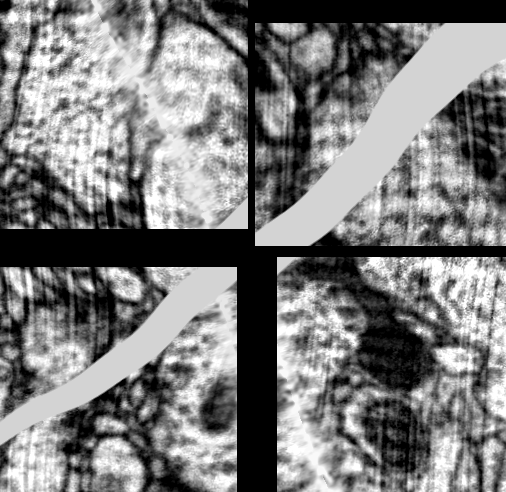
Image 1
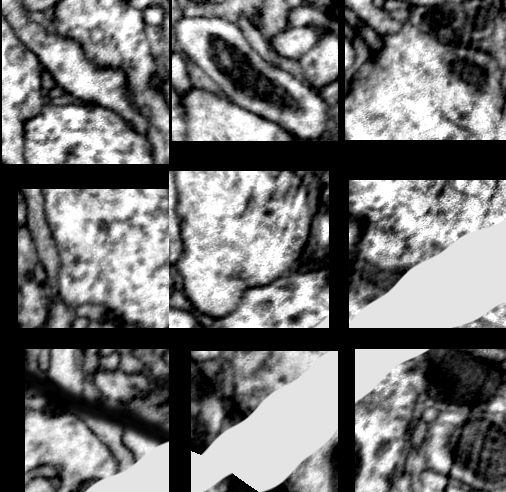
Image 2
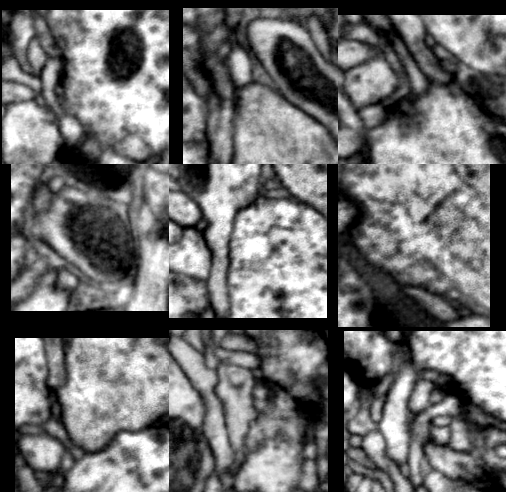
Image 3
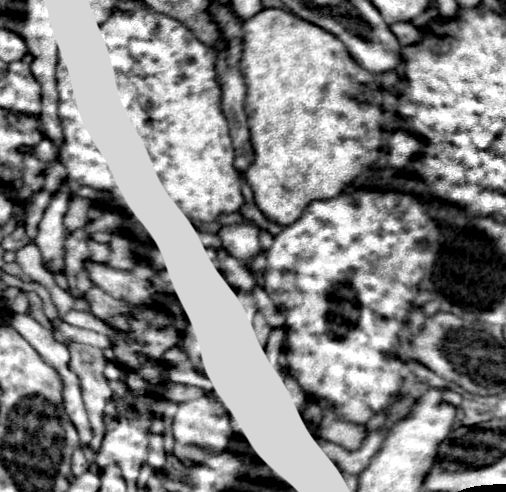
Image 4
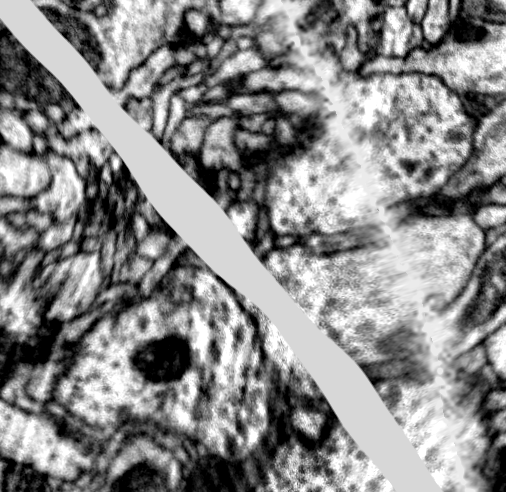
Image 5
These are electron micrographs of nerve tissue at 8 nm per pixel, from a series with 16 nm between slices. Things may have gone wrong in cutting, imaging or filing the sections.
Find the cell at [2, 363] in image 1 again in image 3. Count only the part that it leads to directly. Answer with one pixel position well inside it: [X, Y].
[235, 387]

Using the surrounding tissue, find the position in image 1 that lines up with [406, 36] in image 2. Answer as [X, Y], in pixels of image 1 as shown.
[388, 68]

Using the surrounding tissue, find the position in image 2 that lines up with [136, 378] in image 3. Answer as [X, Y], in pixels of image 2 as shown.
[257, 236]

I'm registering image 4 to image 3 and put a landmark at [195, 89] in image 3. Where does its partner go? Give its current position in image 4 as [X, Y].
[199, 38]

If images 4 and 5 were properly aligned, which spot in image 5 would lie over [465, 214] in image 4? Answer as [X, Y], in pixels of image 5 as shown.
[256, 485]

